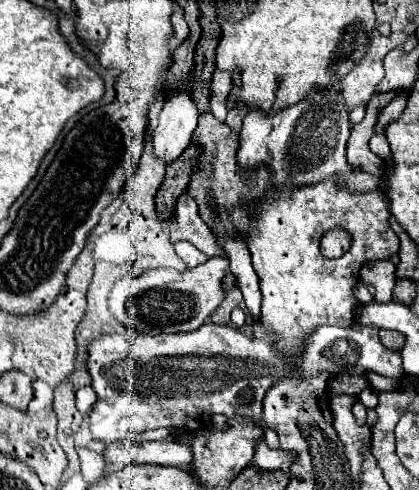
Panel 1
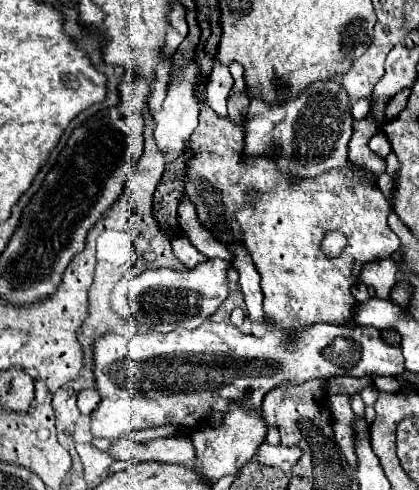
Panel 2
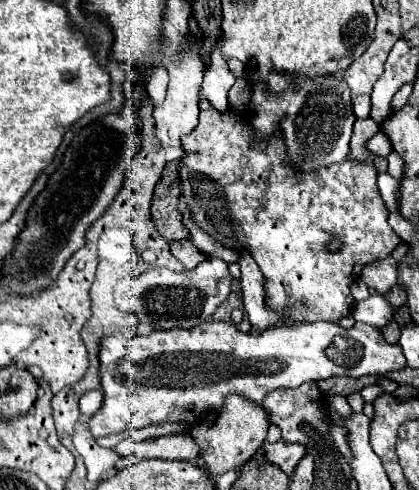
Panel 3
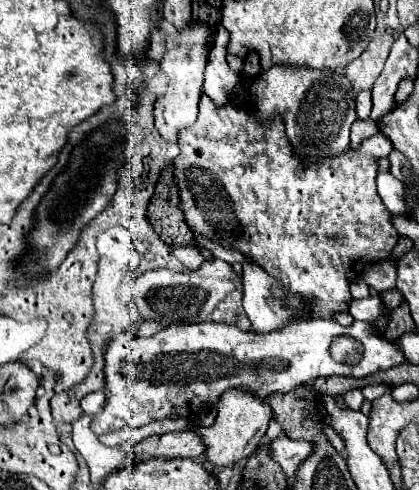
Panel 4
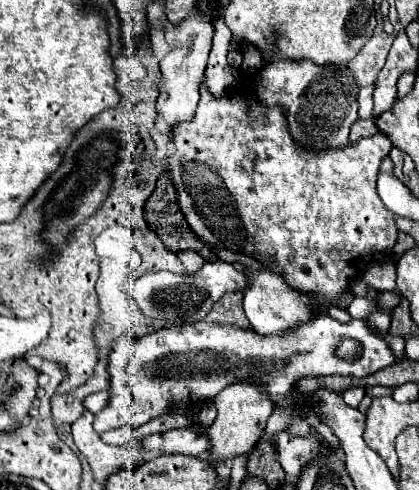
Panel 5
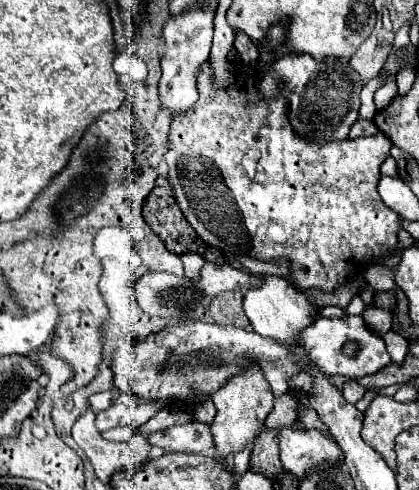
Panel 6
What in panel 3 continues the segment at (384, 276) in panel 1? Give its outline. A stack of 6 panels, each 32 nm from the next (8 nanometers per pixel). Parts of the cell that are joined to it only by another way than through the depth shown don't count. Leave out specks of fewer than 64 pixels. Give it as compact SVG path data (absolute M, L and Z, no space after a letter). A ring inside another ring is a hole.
M392 256L366 264L362 270L362 280L382 296L386 296L390 288L397 284L397 276L398 263Z

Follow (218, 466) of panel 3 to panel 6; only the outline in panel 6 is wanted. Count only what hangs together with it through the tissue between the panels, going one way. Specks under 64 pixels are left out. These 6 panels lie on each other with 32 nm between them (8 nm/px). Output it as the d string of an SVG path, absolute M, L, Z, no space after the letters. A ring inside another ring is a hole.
M256 364L248 372L244 372L244 376L234 376L234 380L228 380L226 388L212 394L212 400L218 408L218 414L210 426L216 444L216 458L226 458L252 446L274 406L274 396L272 392L268 392L268 382L264 380L264 374L260 372L260 368L256 368Z

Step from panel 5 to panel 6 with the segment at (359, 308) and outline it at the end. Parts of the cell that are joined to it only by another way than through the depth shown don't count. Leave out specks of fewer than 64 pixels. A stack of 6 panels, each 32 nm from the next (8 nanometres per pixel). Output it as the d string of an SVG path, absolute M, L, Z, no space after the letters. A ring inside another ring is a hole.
M354 296L354 298L352 298L352 302L348 304L346 312L348 312L350 316L362 316L362 314L364 314L364 310L366 310L368 306L370 306L370 304L366 304L360 296Z

